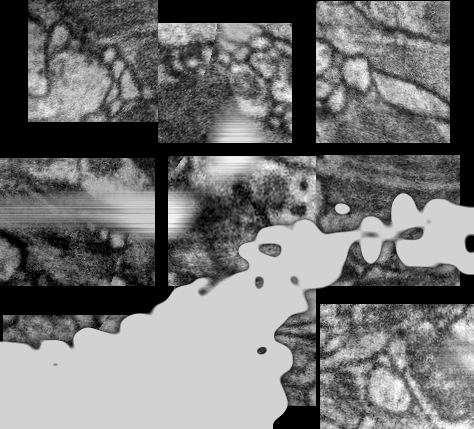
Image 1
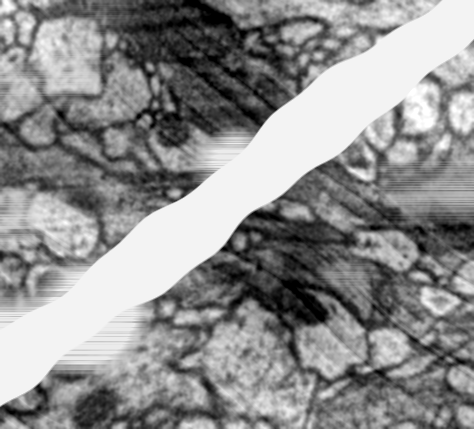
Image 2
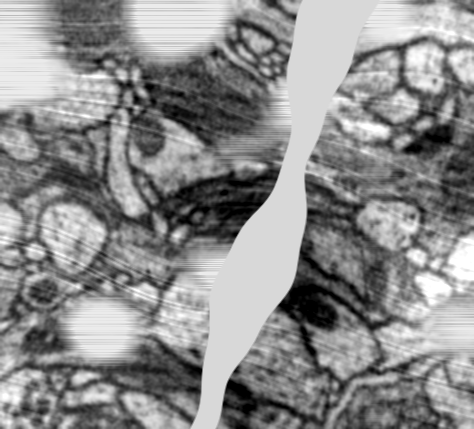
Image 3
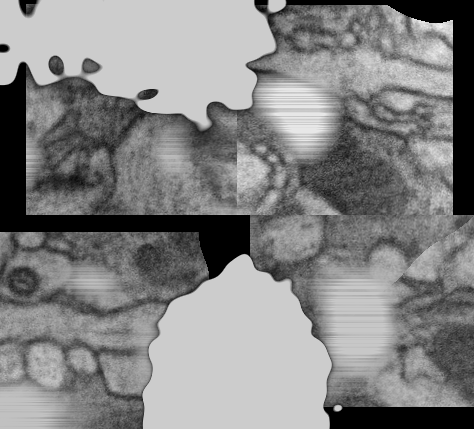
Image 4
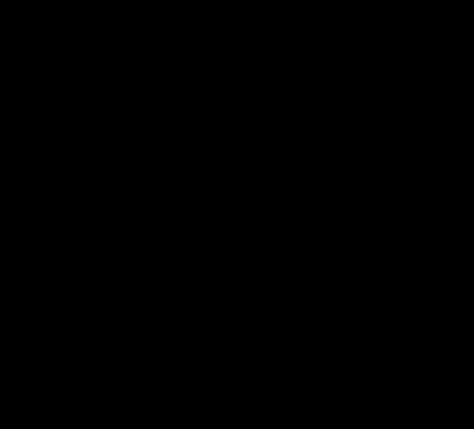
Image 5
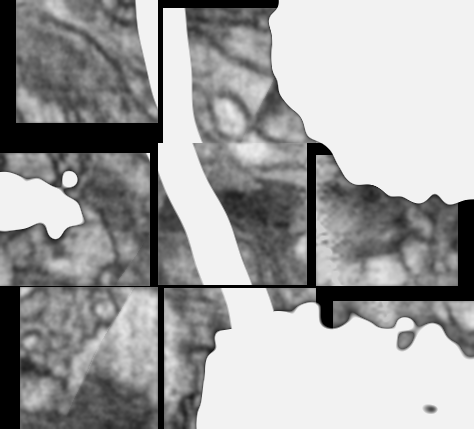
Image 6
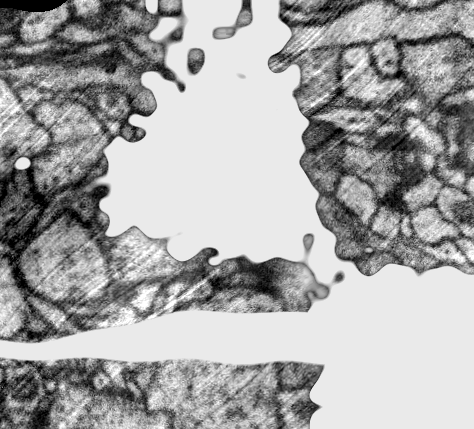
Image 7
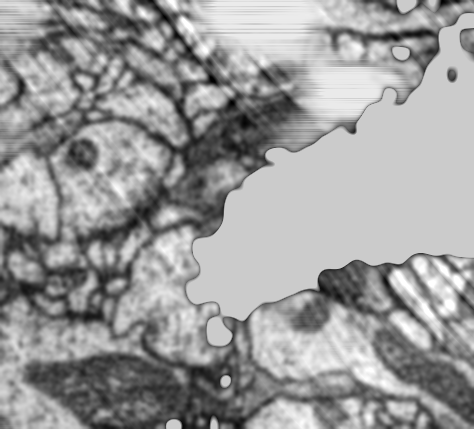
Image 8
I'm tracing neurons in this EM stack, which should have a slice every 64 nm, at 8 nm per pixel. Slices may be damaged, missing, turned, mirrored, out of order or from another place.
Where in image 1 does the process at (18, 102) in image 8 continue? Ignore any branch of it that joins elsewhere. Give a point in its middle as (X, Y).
(79, 91)

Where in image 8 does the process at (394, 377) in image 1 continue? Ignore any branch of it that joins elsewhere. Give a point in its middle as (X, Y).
(416, 333)

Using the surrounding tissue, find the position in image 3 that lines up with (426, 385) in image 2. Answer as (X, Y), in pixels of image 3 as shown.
(427, 387)

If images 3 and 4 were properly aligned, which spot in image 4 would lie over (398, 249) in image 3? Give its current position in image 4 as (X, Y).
(299, 261)

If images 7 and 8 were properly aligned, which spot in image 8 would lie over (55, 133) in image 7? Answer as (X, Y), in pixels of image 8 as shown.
(29, 85)

